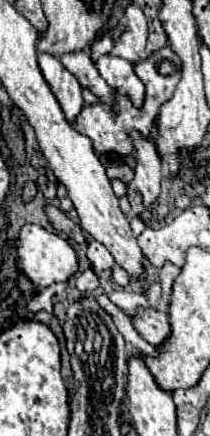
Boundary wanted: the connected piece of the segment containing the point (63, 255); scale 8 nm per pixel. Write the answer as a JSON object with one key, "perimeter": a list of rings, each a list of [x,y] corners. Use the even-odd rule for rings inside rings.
{"perimeter":[[[26,225],[22,227],[20,239],[18,239],[18,257],[20,257],[20,269],[24,275],[38,287],[50,287],[52,283],[68,281],[78,271],[78,259],[74,247],[62,239],[56,233],[46,231],[40,225]]]}

